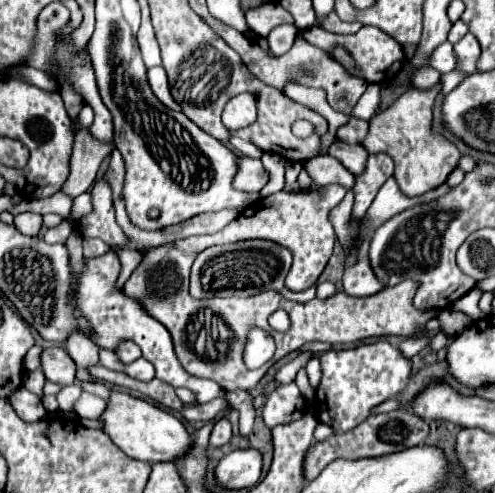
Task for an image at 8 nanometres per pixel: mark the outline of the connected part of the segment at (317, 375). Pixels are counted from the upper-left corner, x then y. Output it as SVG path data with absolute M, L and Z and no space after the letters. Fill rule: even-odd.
M312 357L306 365L306 373L313 389L316 389L322 379L321 365L318 357Z

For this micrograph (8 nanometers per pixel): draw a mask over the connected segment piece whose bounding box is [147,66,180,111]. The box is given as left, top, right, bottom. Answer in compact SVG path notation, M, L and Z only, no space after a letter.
M156 66L149 68L147 70L147 79L148 83L150 83L150 89L152 89L152 93L166 105L166 107L170 107L170 109L176 109L176 111L180 111L180 107L178 107L178 103L172 99L172 95L170 95L170 89L168 89L168 79L166 79L166 73L164 73L164 69L162 66Z

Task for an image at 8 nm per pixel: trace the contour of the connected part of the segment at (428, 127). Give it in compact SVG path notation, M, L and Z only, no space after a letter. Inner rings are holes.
M442 81L430 89L408 89L386 111L380 111L372 117L372 129L362 141L370 153L388 153L394 159L394 177L400 185L400 191L408 197L422 195L446 183L448 175L458 167L460 161L460 151L432 129L432 105L440 89Z

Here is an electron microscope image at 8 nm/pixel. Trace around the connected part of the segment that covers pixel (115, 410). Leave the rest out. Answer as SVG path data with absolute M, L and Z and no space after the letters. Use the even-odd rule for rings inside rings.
M110 391L110 397L106 401L106 411L98 417L102 423L102 431L130 457L148 461L148 463L160 463L160 461L174 461L178 459L192 443L192 437L184 429L182 421L176 419L172 413L140 399L132 397L124 391Z

